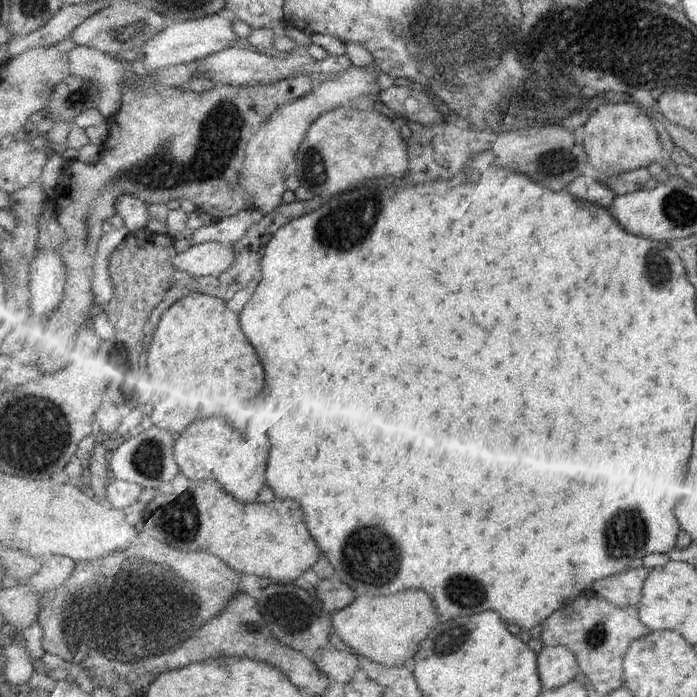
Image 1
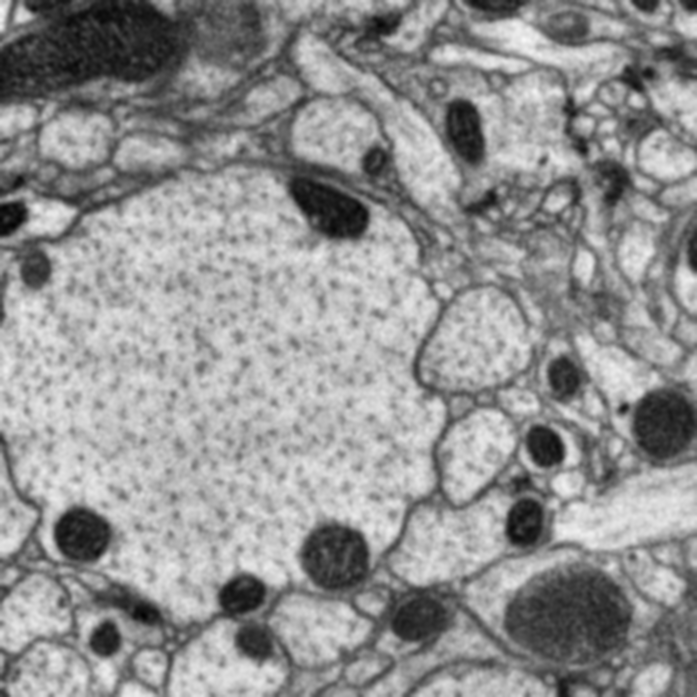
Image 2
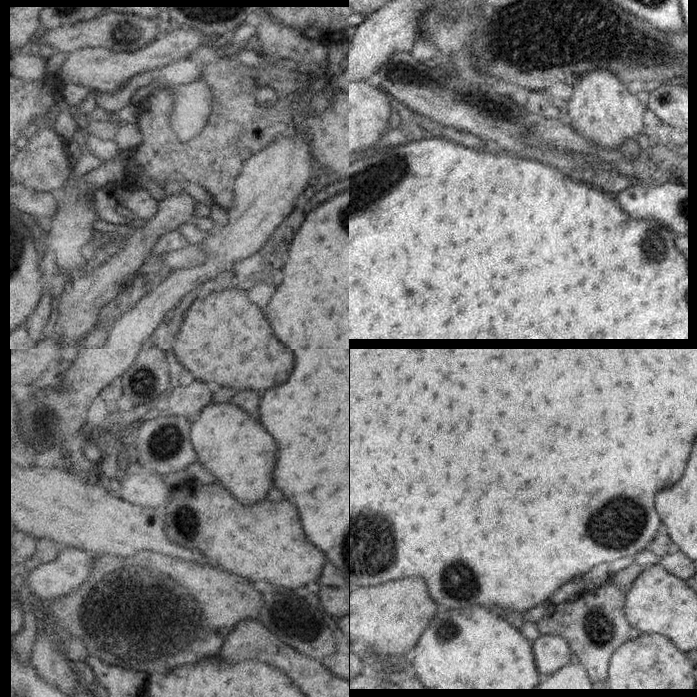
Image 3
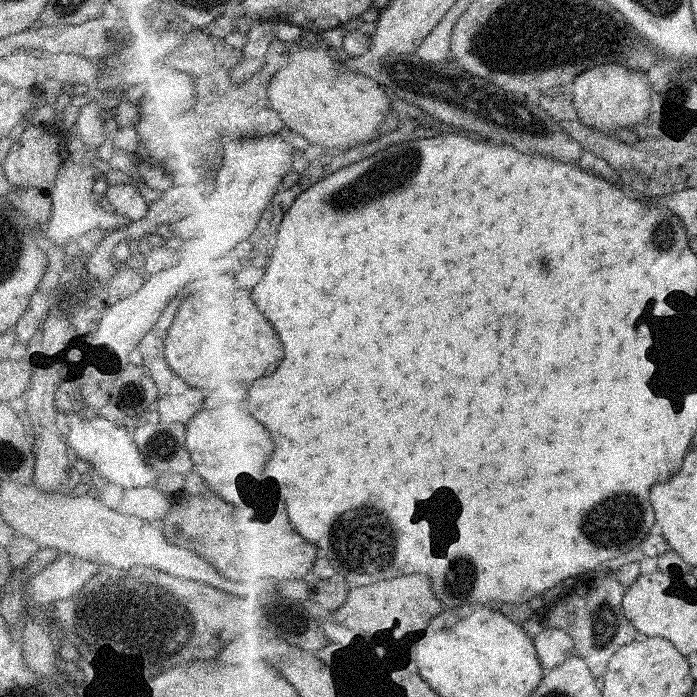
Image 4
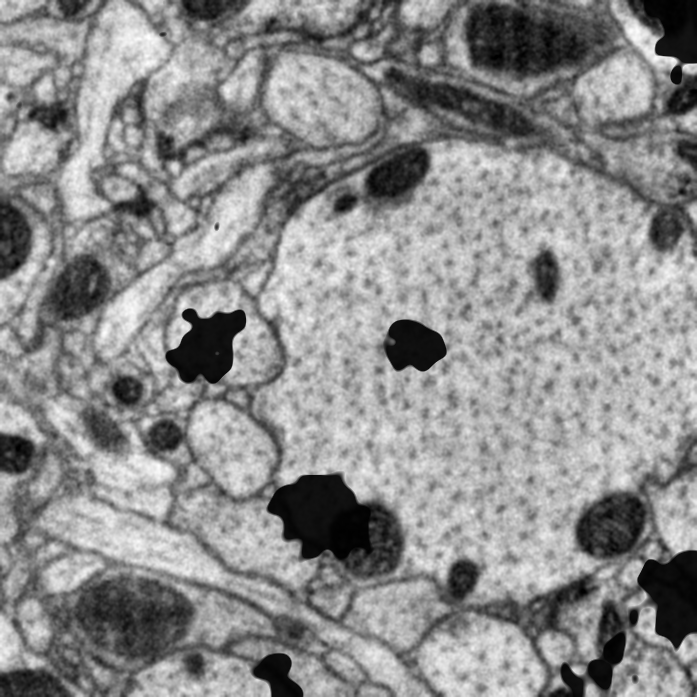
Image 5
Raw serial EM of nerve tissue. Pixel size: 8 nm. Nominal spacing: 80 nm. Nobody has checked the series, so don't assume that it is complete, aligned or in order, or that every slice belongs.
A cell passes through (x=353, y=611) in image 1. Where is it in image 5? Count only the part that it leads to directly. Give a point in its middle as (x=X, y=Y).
(x=400, y=614)

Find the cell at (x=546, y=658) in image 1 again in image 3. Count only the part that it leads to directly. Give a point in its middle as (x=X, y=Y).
(x=552, y=652)

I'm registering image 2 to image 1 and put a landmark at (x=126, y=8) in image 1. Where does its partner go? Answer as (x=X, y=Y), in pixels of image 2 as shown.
(x=556, y=1)

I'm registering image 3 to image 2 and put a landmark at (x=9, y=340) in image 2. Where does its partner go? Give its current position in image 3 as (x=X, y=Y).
(x=678, y=330)

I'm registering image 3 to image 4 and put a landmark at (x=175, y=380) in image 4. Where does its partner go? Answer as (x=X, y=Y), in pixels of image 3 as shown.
(x=185, y=372)

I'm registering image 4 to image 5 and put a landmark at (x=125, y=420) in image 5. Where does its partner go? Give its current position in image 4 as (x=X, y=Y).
(x=126, y=428)

